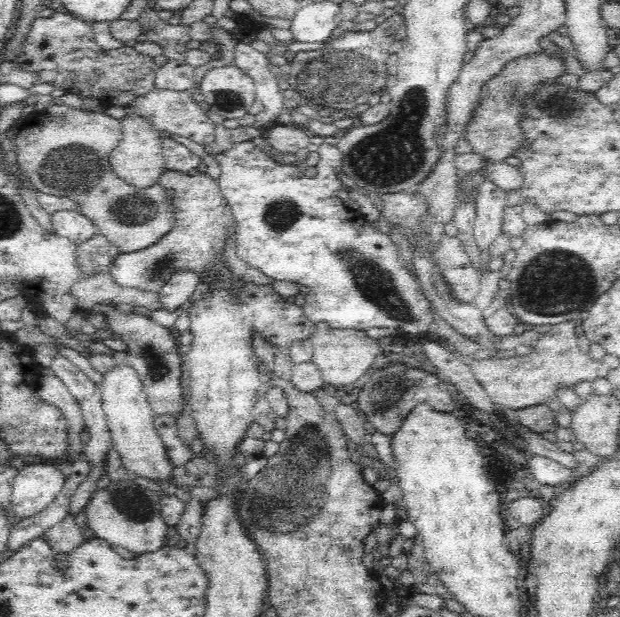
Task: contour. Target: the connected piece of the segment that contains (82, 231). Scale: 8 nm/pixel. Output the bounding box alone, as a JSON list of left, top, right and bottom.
[52,210,98,247]

